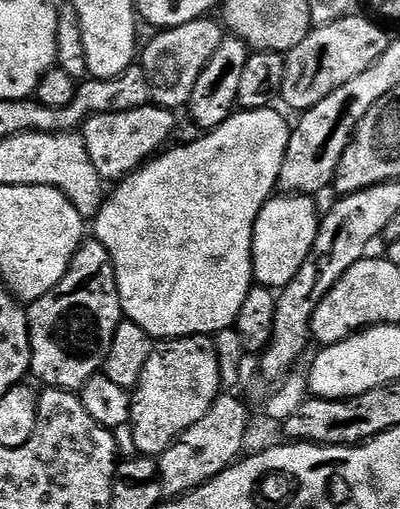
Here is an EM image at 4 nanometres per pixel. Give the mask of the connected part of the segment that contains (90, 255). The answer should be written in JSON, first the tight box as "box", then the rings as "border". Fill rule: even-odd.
{"box":[28,238,124,390],"border":[[[90,238],[79,244],[76,254],[72,258],[72,262],[68,266],[68,270],[64,274],[64,278],[60,278],[60,282],[56,282],[56,286],[52,286],[52,290],[48,290],[48,294],[44,294],[44,298],[34,301],[28,308],[28,323],[30,326],[30,372],[38,380],[43,380],[46,386],[50,388],[61,388],[63,390],[80,390],[92,379],[93,376],[99,375],[100,369],[103,367],[103,357],[107,352],[107,348],[116,334],[118,324],[122,323],[124,317],[122,315],[122,303],[118,297],[118,287],[116,286],[116,278],[114,277],[114,263],[110,260],[108,250],[104,250],[104,246],[99,240]]]}

